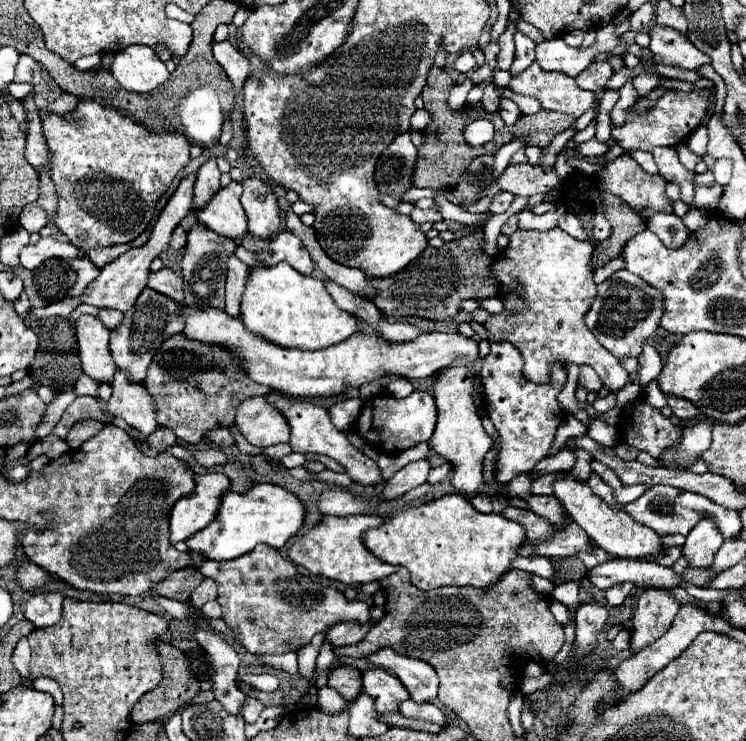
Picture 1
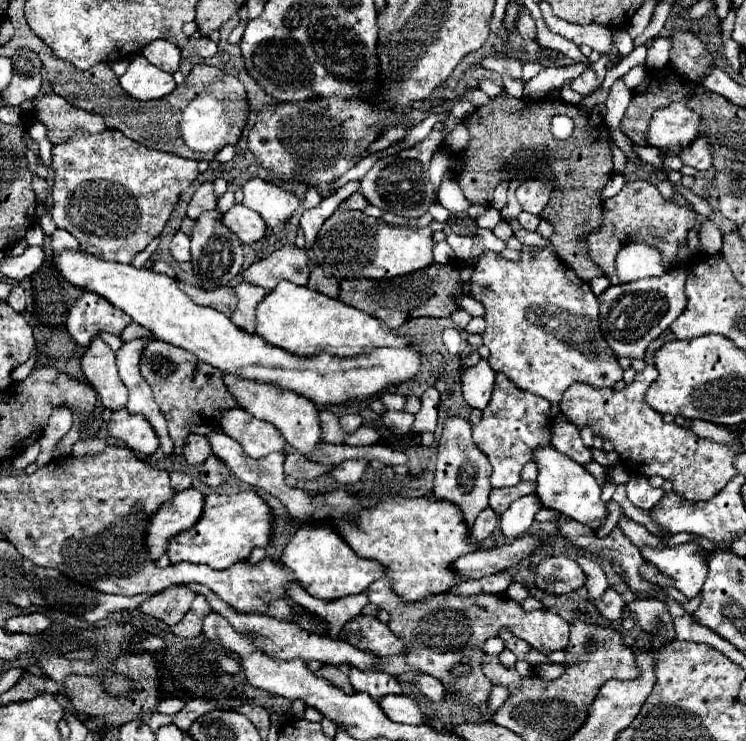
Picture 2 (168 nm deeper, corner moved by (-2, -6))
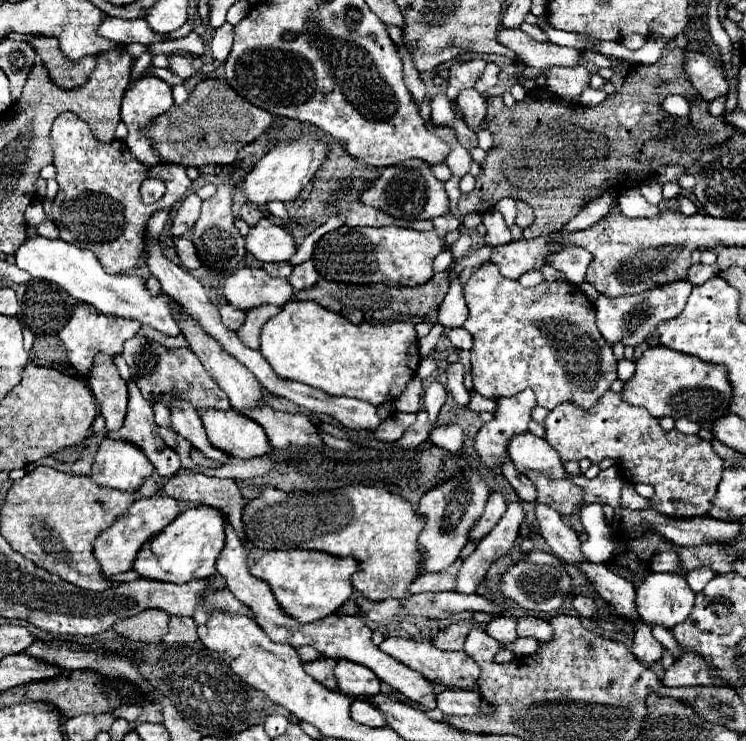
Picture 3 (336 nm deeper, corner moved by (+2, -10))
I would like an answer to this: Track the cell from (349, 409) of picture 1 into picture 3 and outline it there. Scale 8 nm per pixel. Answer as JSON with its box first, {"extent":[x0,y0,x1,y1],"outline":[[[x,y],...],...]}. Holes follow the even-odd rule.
{"extent":[247,410,323,448],"outline":[[[255,410],[255,414],[247,414],[247,416],[265,428],[269,442],[275,448],[323,446],[321,432],[309,420],[307,414],[285,414],[285,412],[277,412],[277,410]]]}

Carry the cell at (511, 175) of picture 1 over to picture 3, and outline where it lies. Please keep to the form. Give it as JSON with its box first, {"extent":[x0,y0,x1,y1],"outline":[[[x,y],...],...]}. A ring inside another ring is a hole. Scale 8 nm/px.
{"extent":[515,200,534,228],"outline":[[[517,200],[517,220],[515,220],[515,224],[519,224],[521,228],[527,228],[531,222],[534,222],[534,219],[533,208],[529,204],[525,204],[523,200]]]}

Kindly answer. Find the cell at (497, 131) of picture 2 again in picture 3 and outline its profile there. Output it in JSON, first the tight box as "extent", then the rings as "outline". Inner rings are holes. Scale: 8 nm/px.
{"extent":[457,42,729,238],"outline":[[[671,42],[655,64],[631,66],[621,91],[609,94],[605,102],[593,108],[587,108],[581,104],[575,104],[575,106],[567,104],[559,96],[547,94],[547,90],[543,88],[535,88],[533,92],[525,96],[525,100],[517,102],[513,108],[507,108],[499,96],[487,98],[485,120],[487,120],[487,130],[493,134],[493,148],[487,152],[487,158],[481,164],[481,172],[477,176],[475,188],[469,194],[461,194],[457,202],[459,212],[463,216],[471,212],[487,212],[497,204],[499,198],[505,198],[505,196],[519,198],[531,204],[531,208],[535,210],[535,222],[531,224],[531,238],[537,238],[547,232],[561,230],[563,224],[567,224],[573,216],[577,216],[579,210],[589,200],[601,196],[609,188],[613,176],[619,170],[625,170],[631,176],[639,172],[643,176],[653,176],[657,168],[663,164],[679,164],[683,168],[691,168],[693,164],[697,164],[703,152],[713,150],[715,144],[723,144],[729,140],[727,134],[723,134],[727,132],[727,122],[723,120],[723,116],[719,116],[719,122],[691,122],[691,120],[701,120],[697,118],[699,116],[697,110],[703,110],[703,112],[709,110],[709,106],[705,106],[701,98],[695,98],[691,102],[691,108],[695,114],[687,116],[689,122],[677,122],[675,132],[671,132],[669,138],[663,136],[663,132],[659,130],[659,122],[653,122],[653,104],[659,106],[665,96],[673,94],[673,84],[687,84],[689,80],[685,76],[683,62],[675,58],[683,58],[683,48]]]}

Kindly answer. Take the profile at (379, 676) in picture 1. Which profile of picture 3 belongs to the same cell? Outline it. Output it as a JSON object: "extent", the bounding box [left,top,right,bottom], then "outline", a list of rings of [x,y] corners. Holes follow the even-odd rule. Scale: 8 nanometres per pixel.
{"extent":[335,660,381,698],"outline":[[[337,660],[335,678],[339,690],[351,698],[373,698],[381,692],[381,680],[367,666],[351,660]]]}

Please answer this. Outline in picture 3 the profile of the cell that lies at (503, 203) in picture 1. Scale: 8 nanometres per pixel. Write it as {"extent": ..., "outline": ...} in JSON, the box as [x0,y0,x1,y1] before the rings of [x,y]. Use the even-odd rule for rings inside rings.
{"extent":[359,160,451,220],"outline":[[[405,160],[401,164],[383,168],[381,176],[369,184],[359,200],[375,210],[403,220],[431,220],[451,212],[443,182],[439,182],[433,176],[431,166],[421,160]]]}

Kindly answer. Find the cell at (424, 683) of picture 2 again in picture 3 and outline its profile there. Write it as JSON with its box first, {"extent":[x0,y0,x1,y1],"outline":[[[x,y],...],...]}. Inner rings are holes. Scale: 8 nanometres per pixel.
{"extent":[435,690,489,716],"outline":[[[441,690],[435,694],[437,708],[449,716],[469,716],[489,712],[483,698],[475,690]]]}

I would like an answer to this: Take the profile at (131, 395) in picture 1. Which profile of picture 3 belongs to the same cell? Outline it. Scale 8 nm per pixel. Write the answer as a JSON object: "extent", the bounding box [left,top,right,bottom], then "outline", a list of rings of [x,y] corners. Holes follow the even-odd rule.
{"extent":[93,438,153,490],"outline":[[[103,438],[95,456],[93,472],[97,484],[117,490],[137,490],[145,476],[153,474],[153,466],[139,446],[129,440]]]}

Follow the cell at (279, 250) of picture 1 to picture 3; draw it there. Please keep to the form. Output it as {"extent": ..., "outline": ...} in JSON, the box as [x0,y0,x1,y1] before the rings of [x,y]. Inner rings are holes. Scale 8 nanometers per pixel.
{"extent":[221,268,295,310],"outline":[[[241,268],[233,272],[221,282],[221,290],[227,302],[241,310],[261,304],[283,306],[295,296],[287,278],[273,278],[263,268]]]}

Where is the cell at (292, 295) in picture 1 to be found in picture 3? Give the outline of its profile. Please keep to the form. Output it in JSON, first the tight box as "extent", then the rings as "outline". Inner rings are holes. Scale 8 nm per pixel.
{"extent":[261,300,419,406],"outline":[[[303,300],[287,302],[275,318],[269,318],[261,328],[261,354],[271,362],[281,378],[291,378],[331,396],[351,396],[371,400],[375,406],[395,400],[419,366],[419,350],[413,322],[393,322],[391,326],[371,326],[367,322],[353,324],[347,318]]]}

